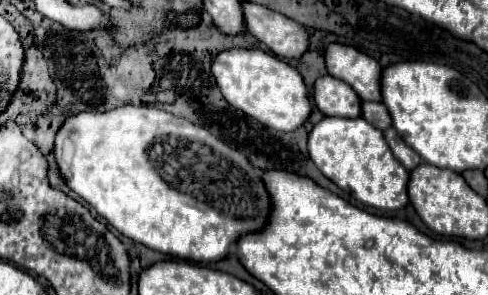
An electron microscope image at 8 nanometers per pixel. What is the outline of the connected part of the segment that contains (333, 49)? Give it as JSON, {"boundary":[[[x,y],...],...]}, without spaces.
{"boundary":[[[330,43],[324,47],[326,71],[348,83],[362,101],[380,101],[380,65],[376,59],[358,51],[352,45]]]}

